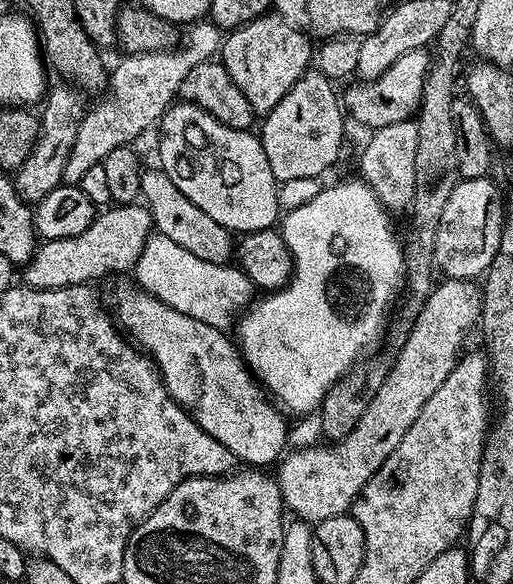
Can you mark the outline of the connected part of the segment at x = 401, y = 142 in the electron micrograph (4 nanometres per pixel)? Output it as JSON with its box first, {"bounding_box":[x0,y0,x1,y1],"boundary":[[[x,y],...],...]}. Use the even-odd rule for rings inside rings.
{"bounding_box":[360,119,418,212],"boundary":[[[413,119],[387,125],[373,131],[360,154],[361,179],[378,195],[383,205],[392,212],[404,211],[411,205],[415,192],[415,157],[418,128]]]}

